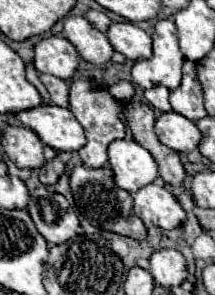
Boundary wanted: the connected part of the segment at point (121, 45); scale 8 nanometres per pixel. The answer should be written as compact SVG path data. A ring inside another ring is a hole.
M114 22L114 24L110 24L108 40L114 46L114 50L122 52L128 60L144 60L144 58L152 56L152 38L132 22Z

